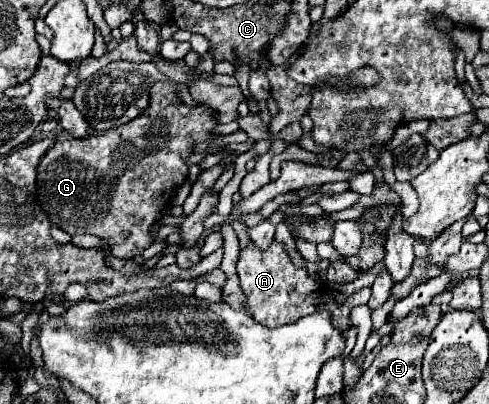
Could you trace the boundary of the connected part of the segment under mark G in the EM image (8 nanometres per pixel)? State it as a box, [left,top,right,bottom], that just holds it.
[37,81,217,259]

